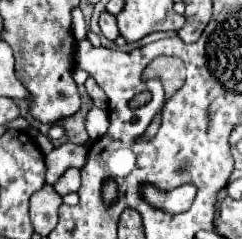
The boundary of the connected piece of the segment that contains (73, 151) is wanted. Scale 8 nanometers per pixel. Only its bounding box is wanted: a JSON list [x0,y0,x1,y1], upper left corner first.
[46,141,88,184]

